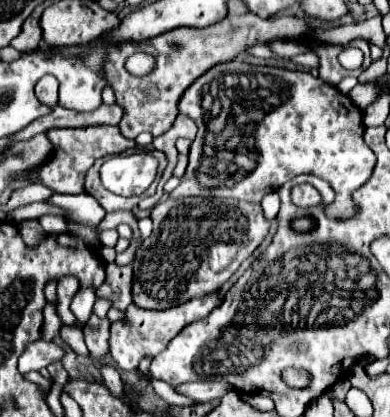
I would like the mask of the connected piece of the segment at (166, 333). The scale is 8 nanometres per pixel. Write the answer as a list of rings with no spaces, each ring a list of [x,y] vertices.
[[[209,294],[205,298],[193,298],[193,300],[189,300],[181,306],[173,306],[173,308],[167,308],[167,310],[143,310],[135,304],[127,306],[125,318],[111,324],[109,346],[111,346],[113,364],[119,370],[135,370],[145,354],[157,356],[161,350],[165,350],[169,340],[173,340],[185,326],[205,318],[217,304],[219,304],[217,294]]]

